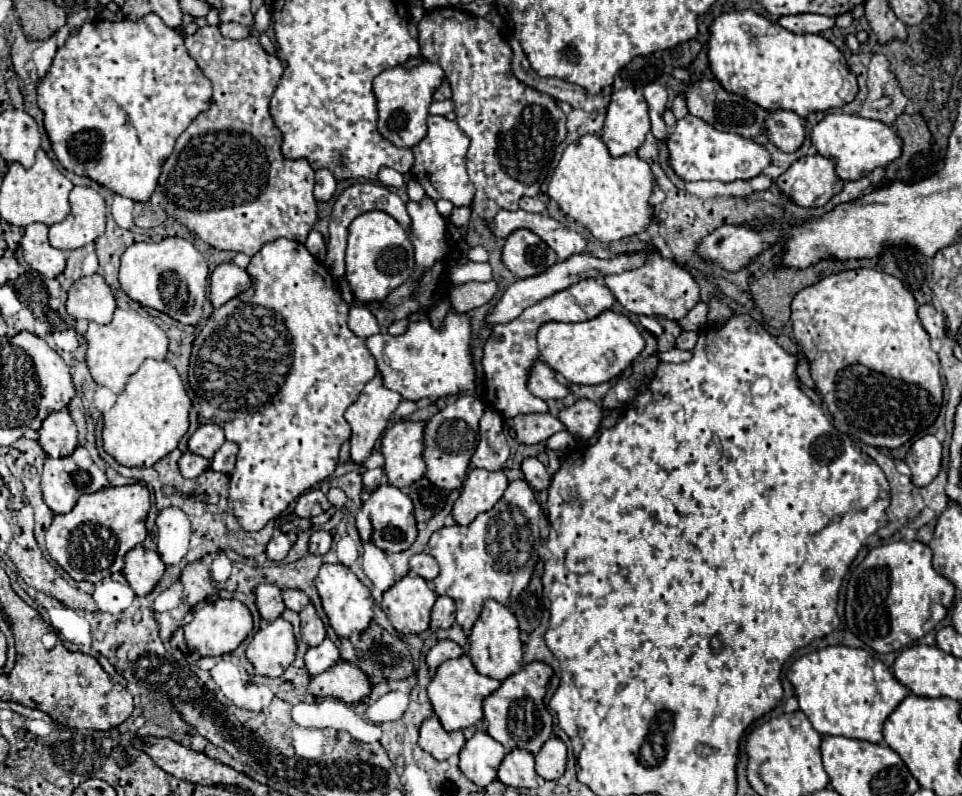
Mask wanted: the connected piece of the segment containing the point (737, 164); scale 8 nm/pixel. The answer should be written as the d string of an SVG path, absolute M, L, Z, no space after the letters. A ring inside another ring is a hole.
M687 114L685 118L677 120L675 130L667 138L667 150L669 150L669 166L685 182L693 180L733 182L737 178L749 180L759 176L771 164L771 154L761 144L749 138L741 138L739 134L719 132L707 122L701 122L701 118L693 114Z

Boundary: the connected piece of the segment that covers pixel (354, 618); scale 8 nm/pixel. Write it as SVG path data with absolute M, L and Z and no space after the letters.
M323 564L315 586L317 586L317 592L321 596L321 604L323 604L327 618L329 618L329 624L339 638L349 638L353 632L367 630L369 622L373 620L373 600L367 600L371 596L371 592L351 572L351 568L347 568L343 564Z

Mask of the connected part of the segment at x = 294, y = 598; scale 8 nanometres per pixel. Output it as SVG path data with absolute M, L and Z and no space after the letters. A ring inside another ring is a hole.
M283 590L283 600L285 606L293 612L301 612L309 604L309 598L301 590Z

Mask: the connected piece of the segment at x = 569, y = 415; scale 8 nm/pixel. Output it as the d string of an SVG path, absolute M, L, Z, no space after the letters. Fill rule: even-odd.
M579 398L573 406L561 410L559 420L567 426L571 436L591 438L607 414L609 412L601 404L587 398Z

